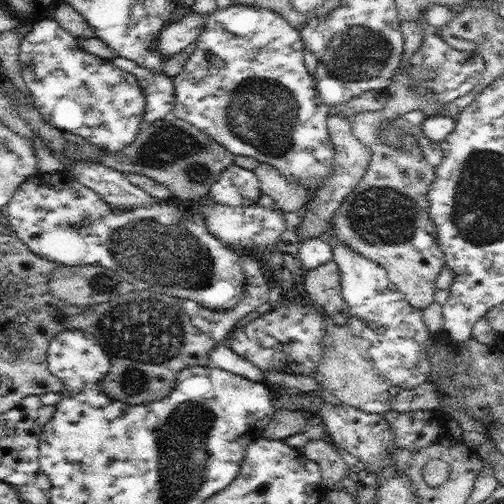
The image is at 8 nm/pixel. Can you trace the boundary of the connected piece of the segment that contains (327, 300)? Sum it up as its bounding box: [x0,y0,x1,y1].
[300,259,349,324]

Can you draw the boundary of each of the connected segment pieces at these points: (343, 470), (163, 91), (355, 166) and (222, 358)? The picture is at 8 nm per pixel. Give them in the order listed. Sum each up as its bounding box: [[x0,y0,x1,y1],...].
[[300,440,349,489],[112,56,176,122],[296,113,371,242],[209,344,264,382]]

